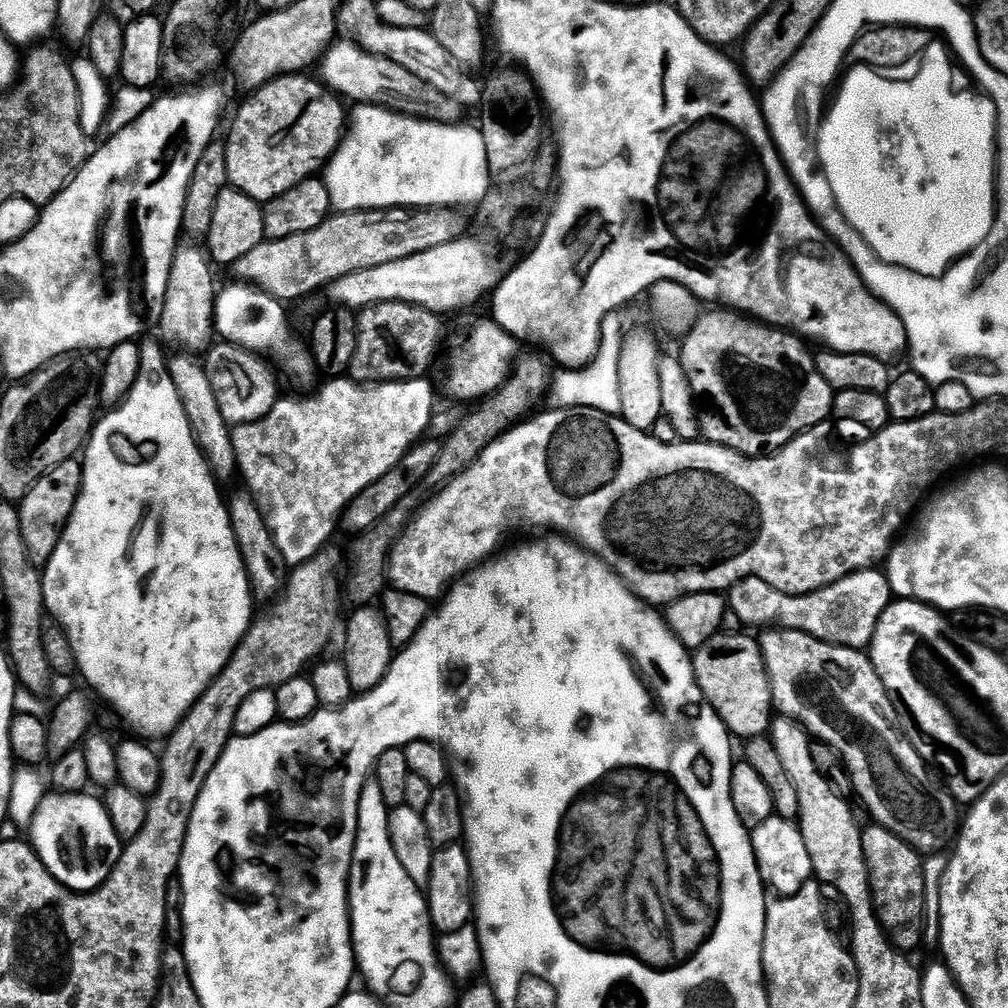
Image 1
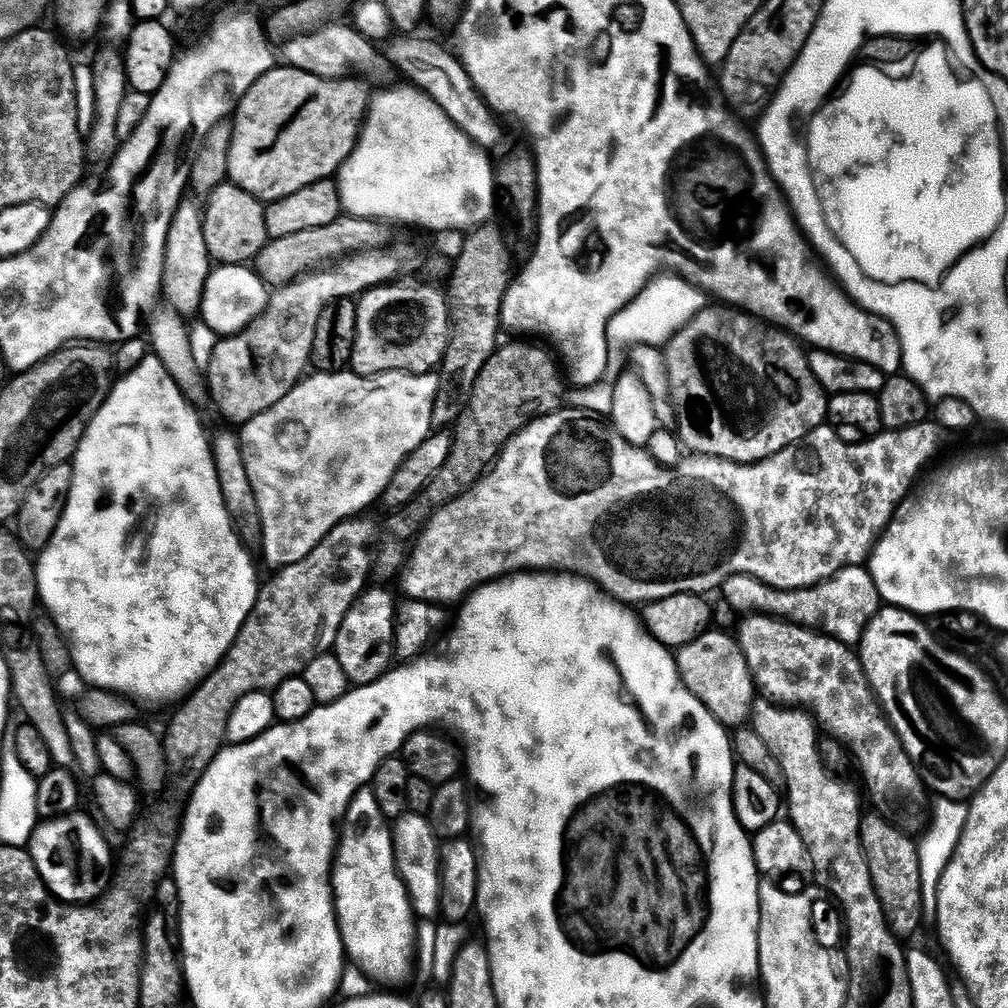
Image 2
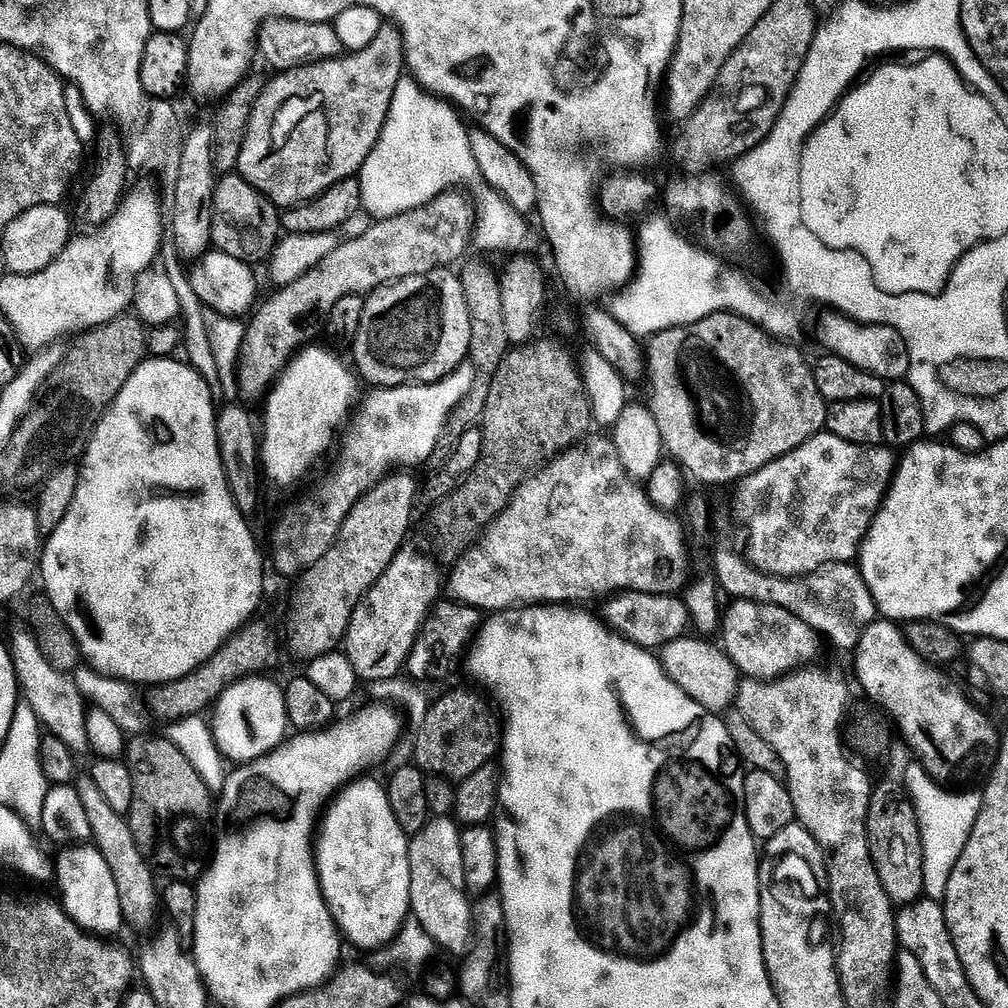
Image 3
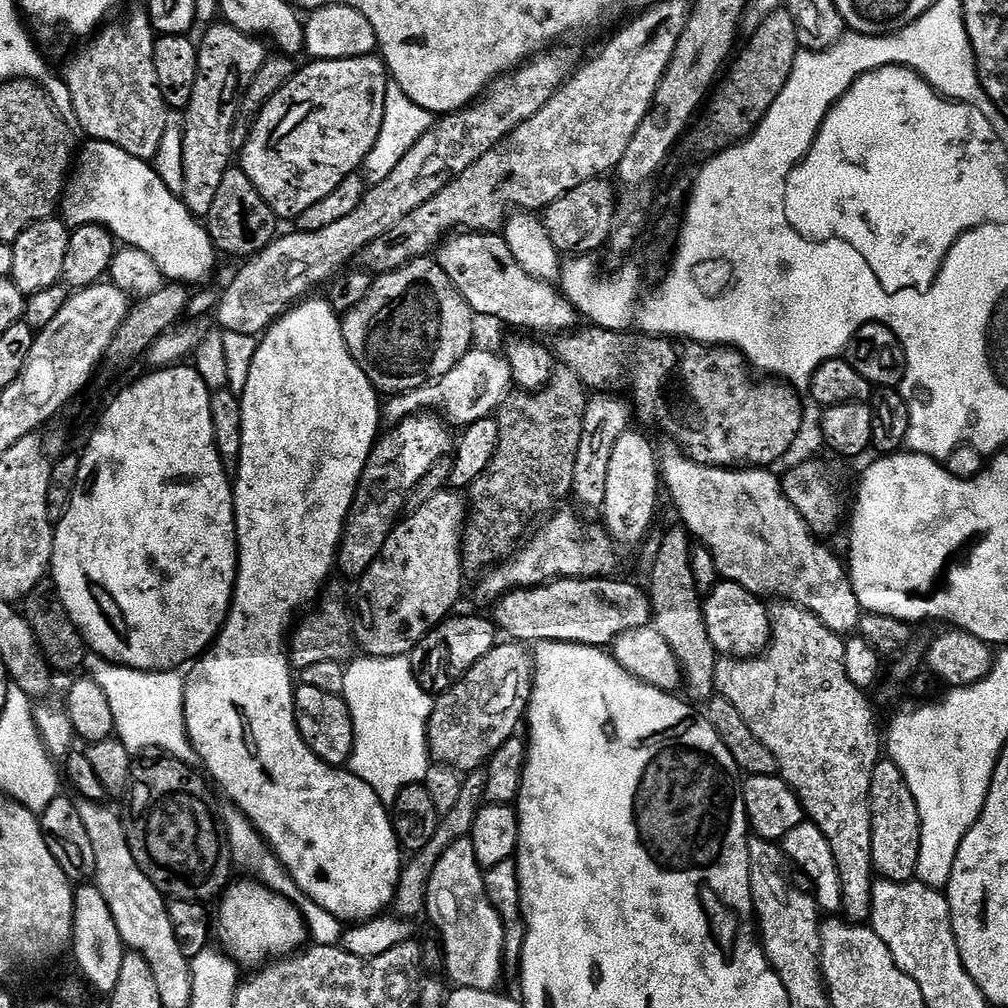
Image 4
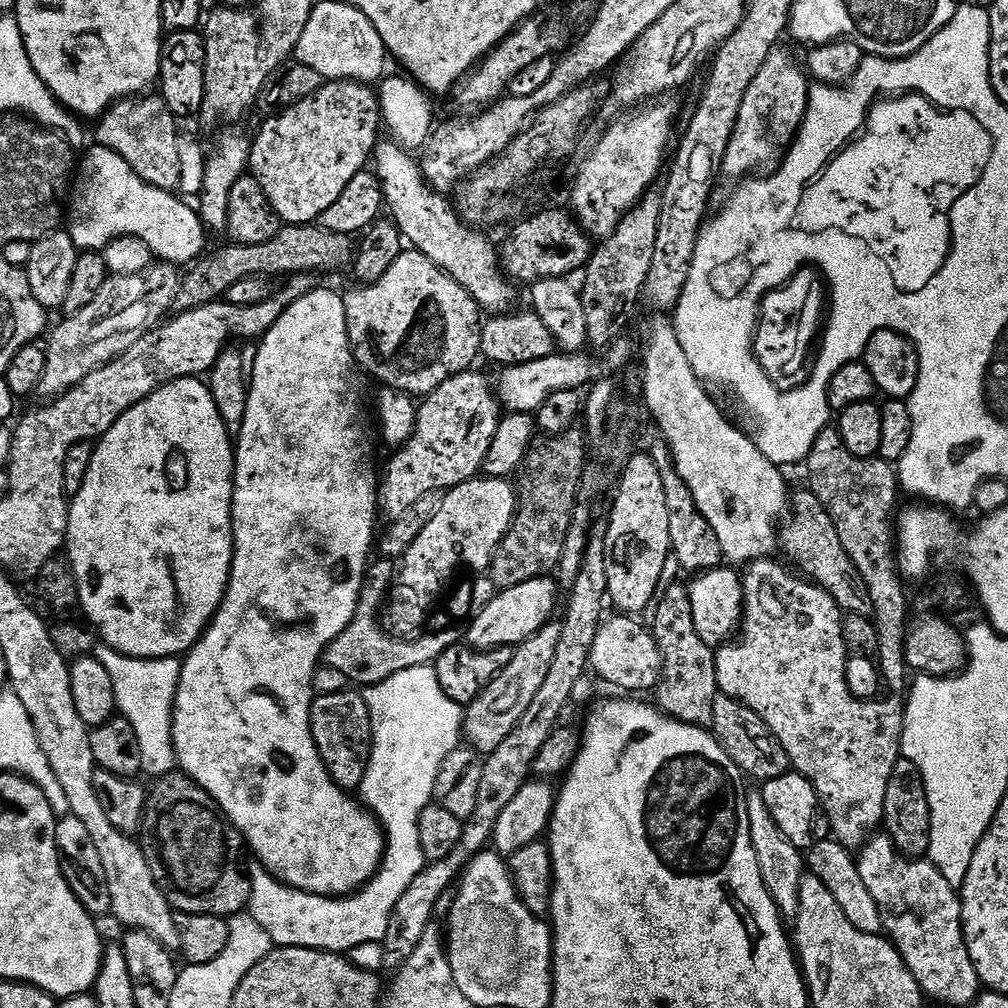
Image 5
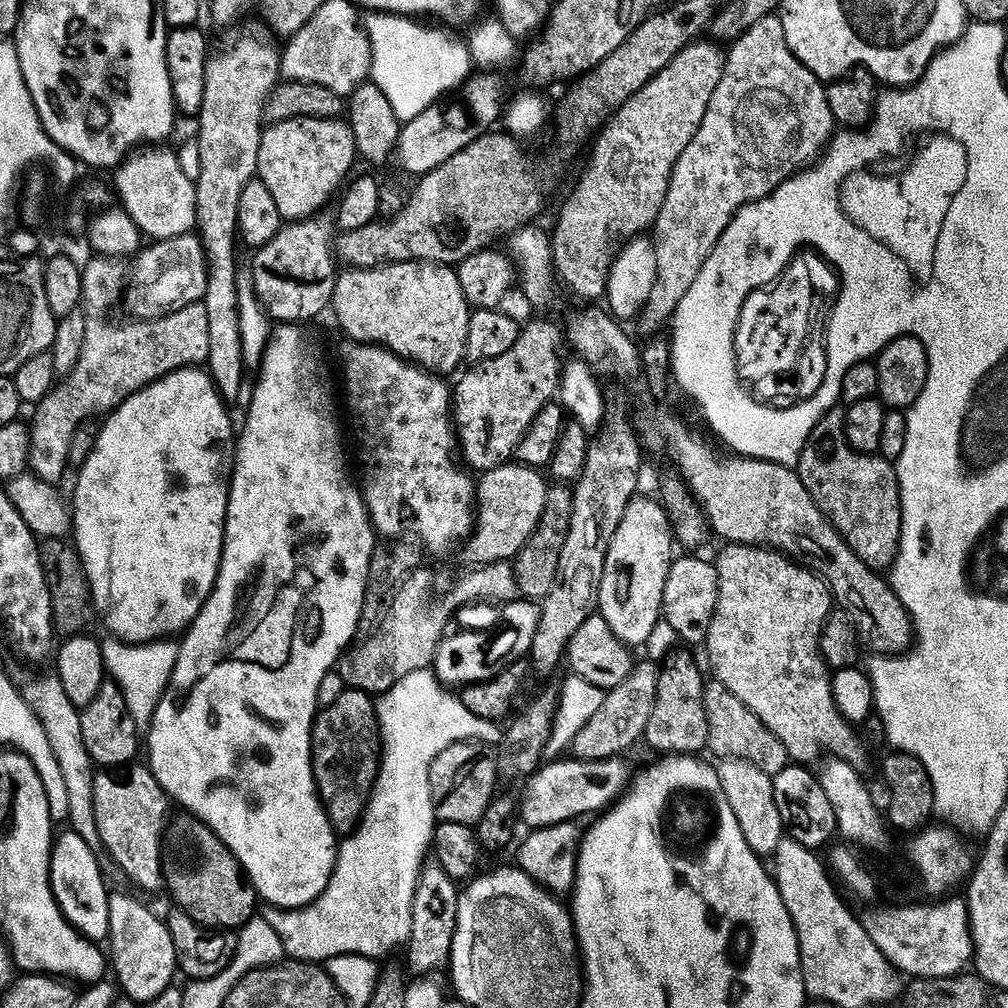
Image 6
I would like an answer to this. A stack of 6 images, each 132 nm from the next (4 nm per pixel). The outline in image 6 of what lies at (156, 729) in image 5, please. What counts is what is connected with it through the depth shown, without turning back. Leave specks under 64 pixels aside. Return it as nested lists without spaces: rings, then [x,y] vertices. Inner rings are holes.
[[[108,638],[103,641],[103,646],[107,675],[115,680],[122,690],[134,722],[141,726],[151,724],[158,702],[172,681],[180,644],[172,638],[154,640],[150,644],[126,644],[123,640]]]

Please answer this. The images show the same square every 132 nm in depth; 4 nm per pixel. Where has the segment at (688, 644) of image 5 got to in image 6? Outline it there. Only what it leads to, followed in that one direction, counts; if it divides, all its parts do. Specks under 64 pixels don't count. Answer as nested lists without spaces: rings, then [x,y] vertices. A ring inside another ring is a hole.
[[[680,652],[659,669],[658,694],[654,702],[654,714],[644,731],[643,743],[664,756],[696,756],[708,747],[708,723],[704,706],[706,677],[700,673],[696,660]]]

